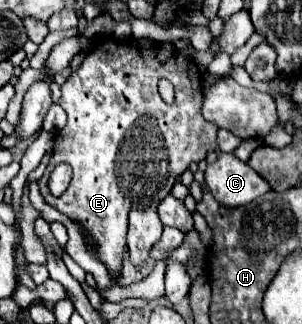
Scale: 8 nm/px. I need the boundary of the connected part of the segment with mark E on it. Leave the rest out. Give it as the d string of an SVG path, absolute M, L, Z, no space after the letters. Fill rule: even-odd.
M130 39L118 43L98 43L82 61L82 65L64 81L60 107L68 113L66 125L56 133L54 155L46 173L40 177L40 193L44 201L70 219L78 221L100 245L98 257L108 267L112 277L118 277L122 267L122 257L126 251L126 231L128 231L128 213L132 207L150 207L158 203L172 191L174 181L188 169L194 161L202 161L210 149L216 147L218 127L210 121L204 125L200 113L202 107L202 75L194 61L186 61L184 55L174 47L172 55L160 63L158 61L160 45L152 39ZM158 79L168 79L174 85L176 99L172 105L166 105L158 93ZM58 163L68 163L72 167L72 181L60 197L48 193L48 179L52 169Z

